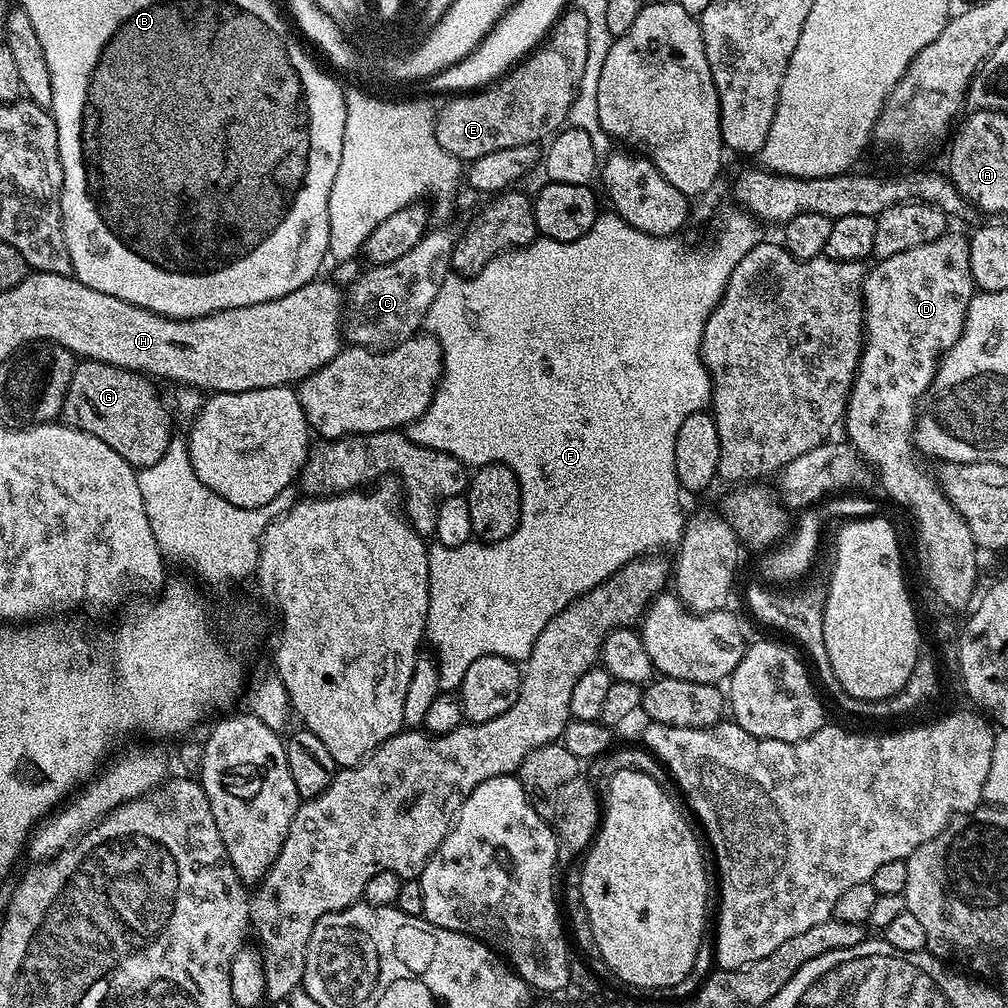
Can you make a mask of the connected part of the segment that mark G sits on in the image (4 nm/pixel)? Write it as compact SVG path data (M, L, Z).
M81 359L72 371L64 399L63 423L94 434L94 438L102 438L110 450L118 450L118 454L137 470L154 466L154 462L166 454L174 432L172 416L150 381L147 375L131 372L128 368Z

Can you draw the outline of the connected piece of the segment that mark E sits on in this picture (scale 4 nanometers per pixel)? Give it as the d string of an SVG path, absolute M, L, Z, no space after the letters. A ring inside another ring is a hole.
M575 6L561 12L542 43L548 48L542 58L534 60L533 50L507 73L508 84L518 84L518 90L514 90L514 94L526 96L526 100L520 98L518 108L512 108L508 112L498 110L506 108L506 104L498 98L498 94L482 95L486 94L486 86L445 99L448 101L438 108L434 116L438 146L442 146L442 150L462 162L471 162L482 158L482 154L506 150L506 146L539 145L560 131L568 119L568 111L586 70L586 53L590 43L590 26L586 23L586 14L582 14ZM536 78L550 78L550 82L548 86L546 82L536 84Z

